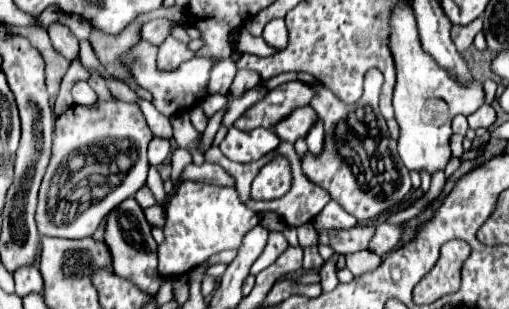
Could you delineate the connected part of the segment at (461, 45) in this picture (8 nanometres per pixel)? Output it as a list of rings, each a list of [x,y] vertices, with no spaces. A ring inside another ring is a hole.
[[[477,18],[477,20],[473,20],[473,24],[451,28],[451,38],[453,38],[453,44],[457,46],[459,52],[465,52],[473,44],[473,38],[481,30],[481,24],[483,24],[481,18]]]

